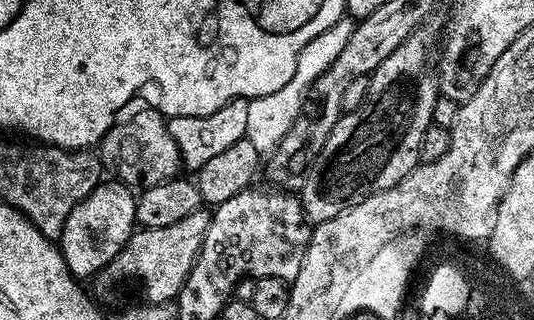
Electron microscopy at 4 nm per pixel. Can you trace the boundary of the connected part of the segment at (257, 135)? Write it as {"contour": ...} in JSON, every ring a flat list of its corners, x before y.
{"contour":[[341,18,337,24,330,26,318,38,314,38,298,54,298,66,294,70,294,78,269,96,255,96,248,101,248,113,246,114,246,138,261,154,271,154,286,138,286,134,296,125,302,115,302,109,306,104,306,97,309,95,311,86,317,78,334,62,342,48,350,38,353,21,348,18]]}

